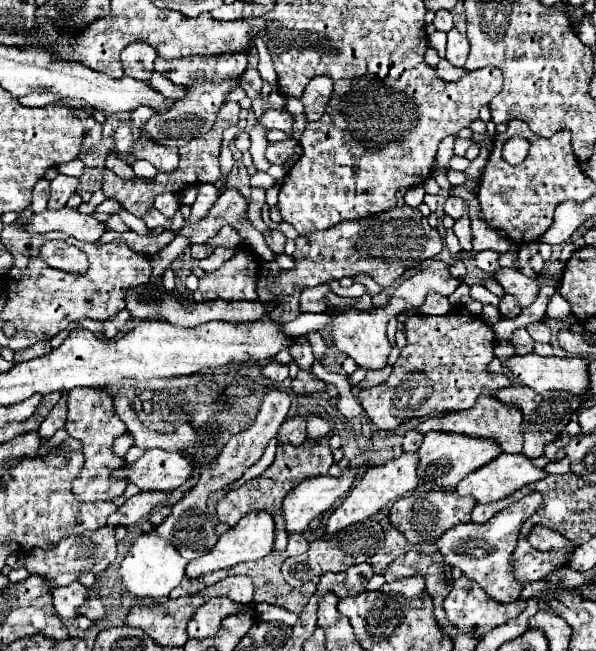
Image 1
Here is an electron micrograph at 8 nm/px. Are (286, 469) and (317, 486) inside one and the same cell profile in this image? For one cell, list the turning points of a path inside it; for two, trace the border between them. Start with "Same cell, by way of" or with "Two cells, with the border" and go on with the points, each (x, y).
Two cells, with the border (288, 535), (281, 512), (285, 496), (307, 478), (328, 475)

